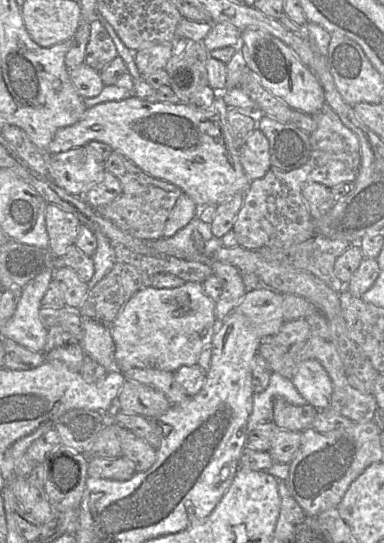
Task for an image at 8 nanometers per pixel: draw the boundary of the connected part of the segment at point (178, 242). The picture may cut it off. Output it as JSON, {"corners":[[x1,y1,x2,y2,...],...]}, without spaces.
{"corners":[[194,217,185,227,173,237,150,241,153,248,161,253,189,261,208,261,202,250,199,250,192,239,192,233,198,231,205,243,213,237,210,224]]}

